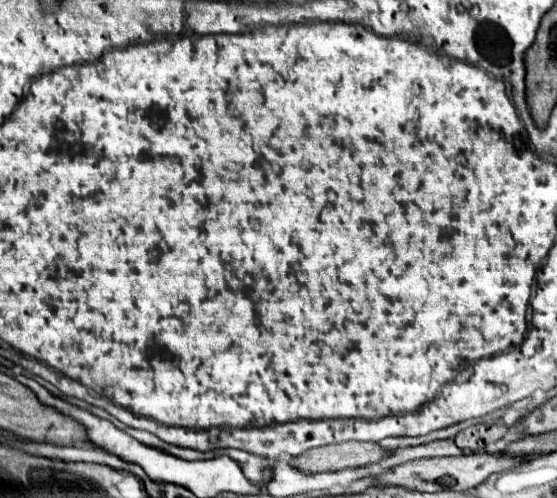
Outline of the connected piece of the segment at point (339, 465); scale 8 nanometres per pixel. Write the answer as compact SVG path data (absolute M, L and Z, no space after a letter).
M341 442L341 444L313 448L293 458L291 466L303 474L339 472L345 468L357 468L371 462L379 462L381 456L389 456L389 454L391 452L383 450L379 444L373 442Z

